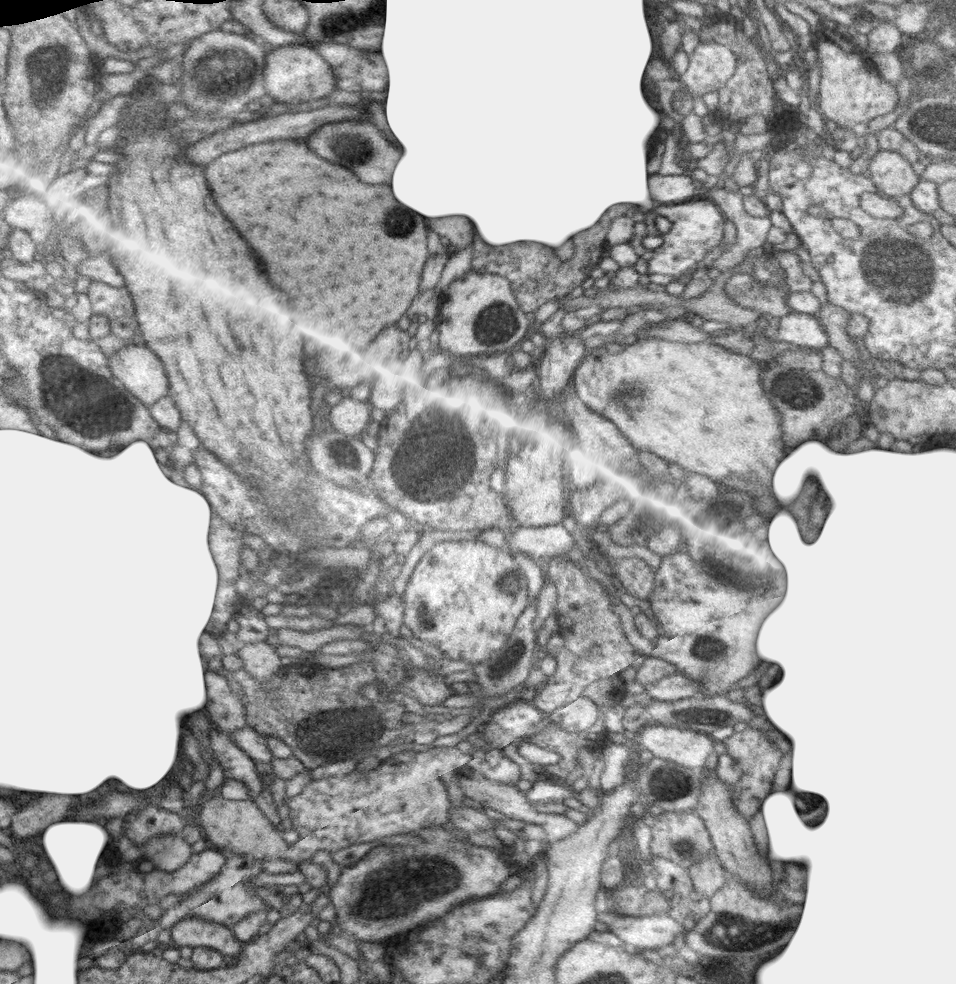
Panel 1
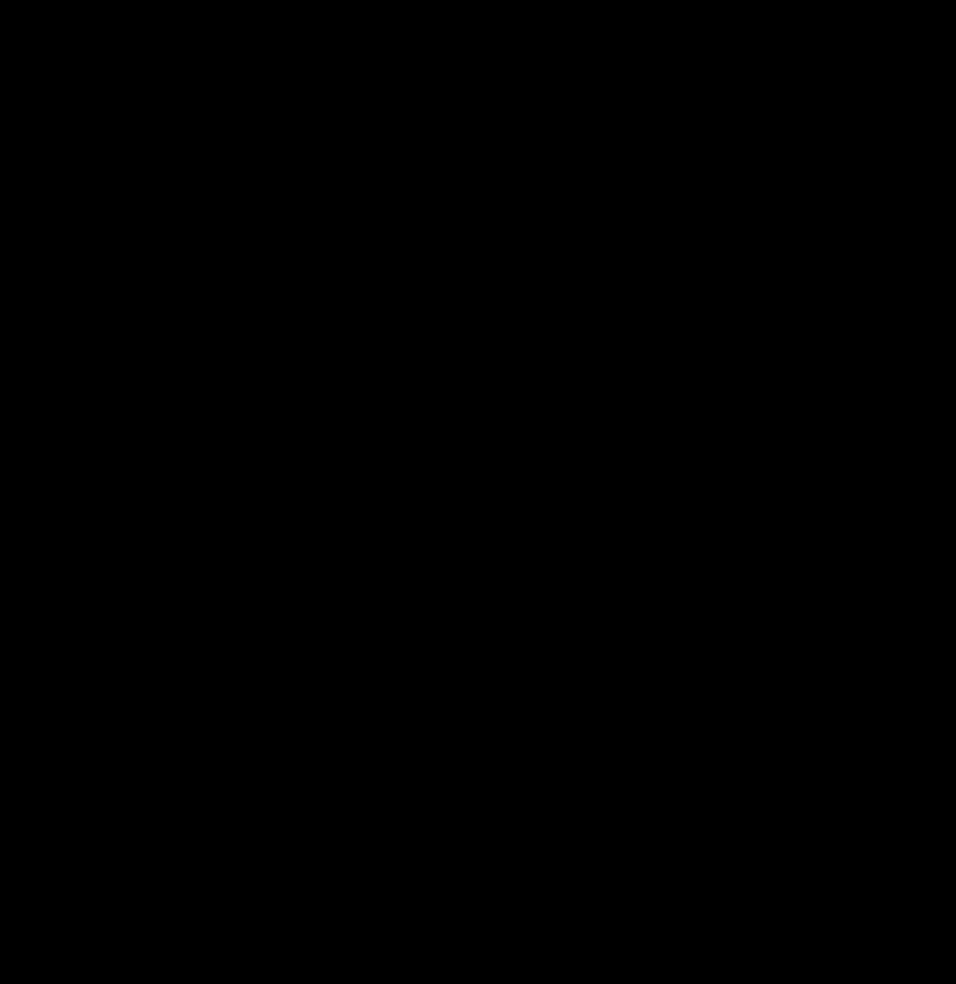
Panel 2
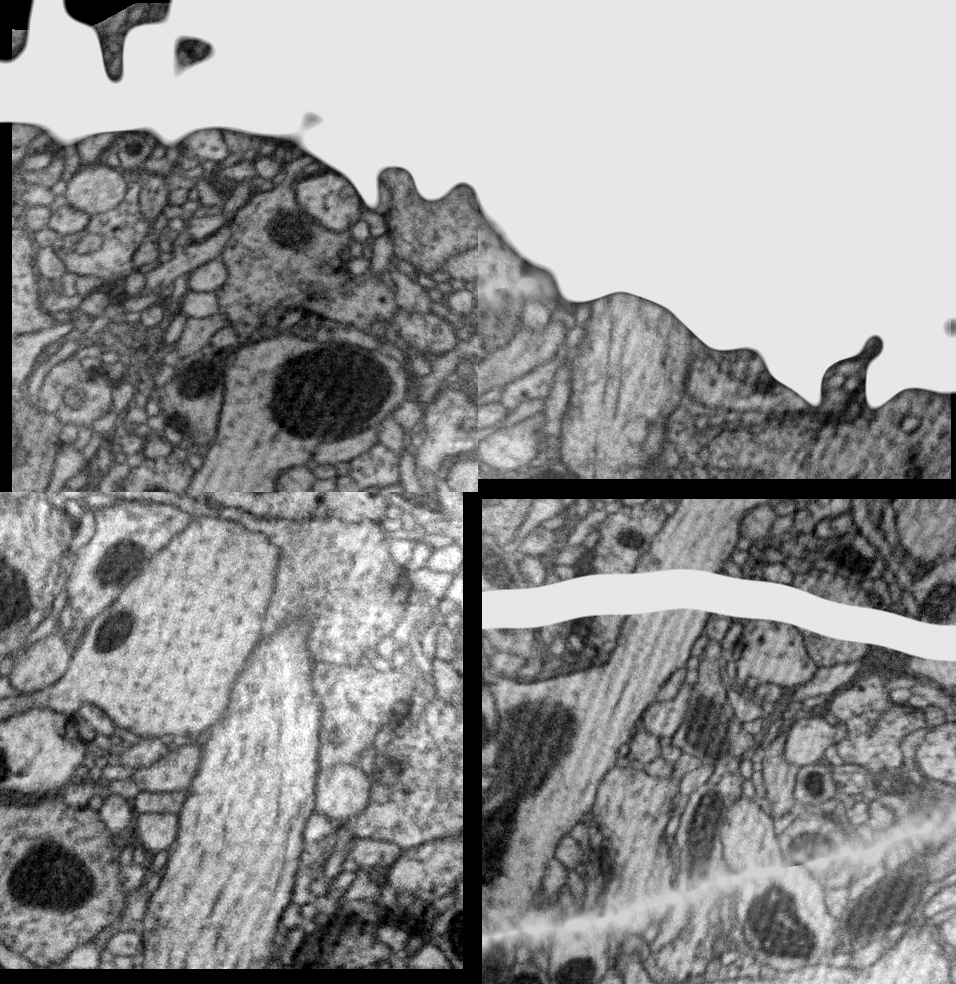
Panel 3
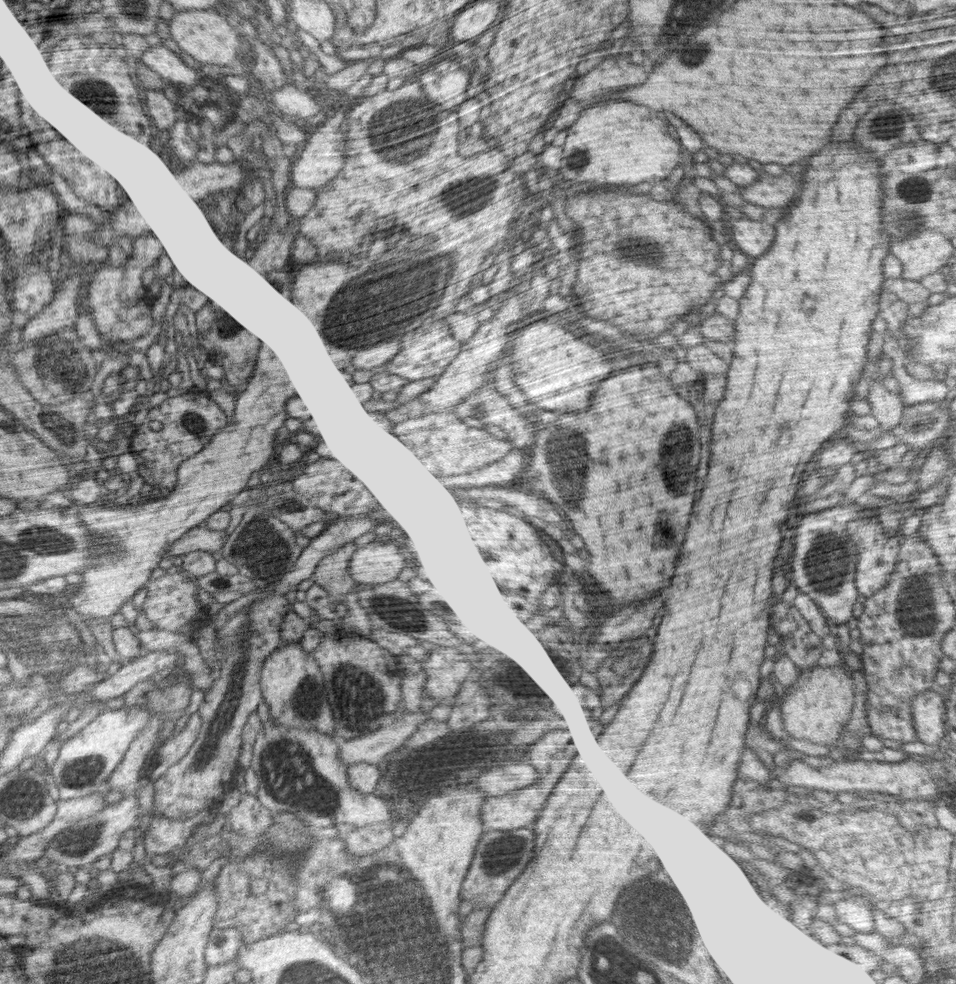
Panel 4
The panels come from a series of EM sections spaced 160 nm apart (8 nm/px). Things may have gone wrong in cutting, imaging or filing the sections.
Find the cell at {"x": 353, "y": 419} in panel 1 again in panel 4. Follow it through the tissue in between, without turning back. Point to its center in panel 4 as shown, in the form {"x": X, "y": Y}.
{"x": 752, "y": 236}

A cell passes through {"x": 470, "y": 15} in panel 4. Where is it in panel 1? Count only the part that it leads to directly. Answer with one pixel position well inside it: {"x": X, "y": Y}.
{"x": 678, "y": 189}

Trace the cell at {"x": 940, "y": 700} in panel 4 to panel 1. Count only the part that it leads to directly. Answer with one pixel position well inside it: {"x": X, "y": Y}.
{"x": 198, "y": 933}

